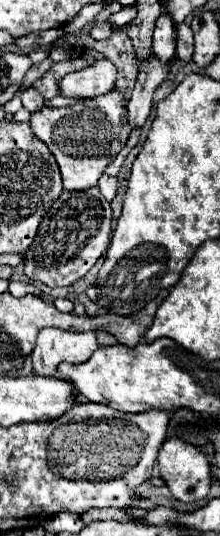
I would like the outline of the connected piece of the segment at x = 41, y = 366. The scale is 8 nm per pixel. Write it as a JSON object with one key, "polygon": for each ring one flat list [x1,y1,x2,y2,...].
{"polygon":[[42,329,38,333,38,341,36,347,32,351,32,361,34,361,34,373,42,375,42,377,56,377,70,381,65,377,60,377,57,373,58,363,66,361,66,363,84,363,88,361,88,357,100,347,96,331,86,331,86,333,72,333,72,331,64,331,64,329]]}

